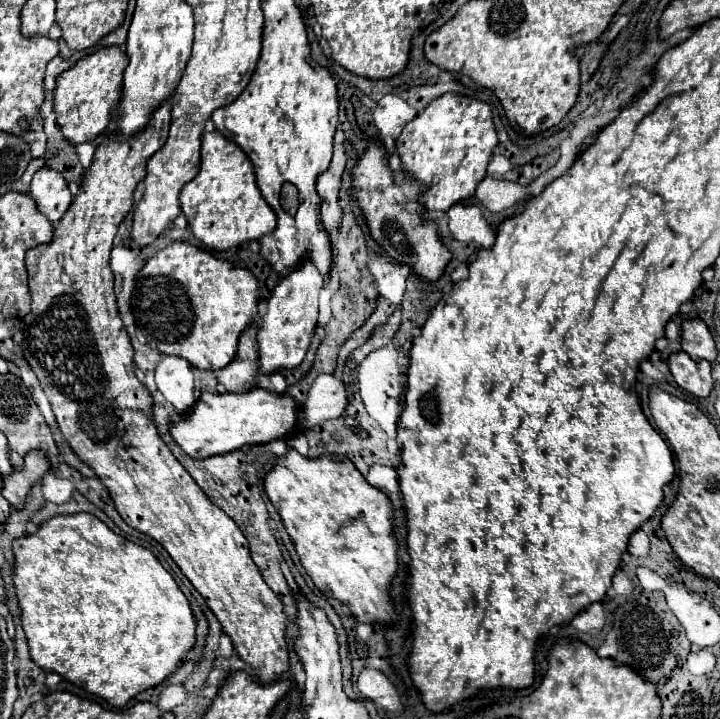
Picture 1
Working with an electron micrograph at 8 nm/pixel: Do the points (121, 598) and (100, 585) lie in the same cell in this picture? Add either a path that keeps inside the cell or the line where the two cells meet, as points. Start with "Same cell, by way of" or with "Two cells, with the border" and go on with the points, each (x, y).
Same cell, by way of (110, 589)

